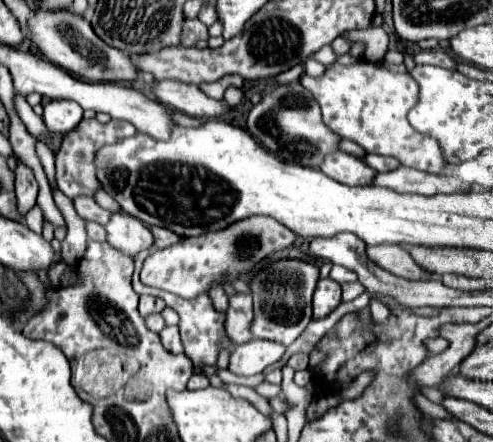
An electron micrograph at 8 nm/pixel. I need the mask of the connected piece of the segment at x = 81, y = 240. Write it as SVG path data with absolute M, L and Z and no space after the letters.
M55 191L53 197L67 223L67 237L61 243L61 261L65 261L67 265L75 265L81 261L89 241L85 231L85 221L75 213L73 201L69 197L65 197L61 191Z

